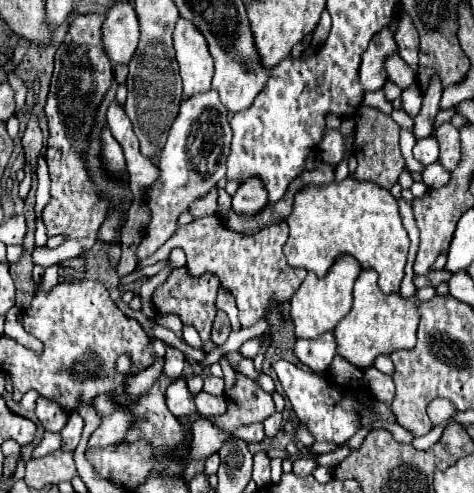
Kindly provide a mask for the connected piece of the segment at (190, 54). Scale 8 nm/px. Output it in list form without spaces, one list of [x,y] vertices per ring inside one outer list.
[[[179,18],[173,32],[173,46],[179,74],[183,78],[183,98],[209,90],[213,78],[213,60],[207,40],[199,28],[195,28],[193,22]]]

